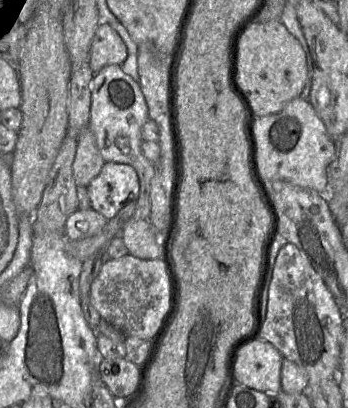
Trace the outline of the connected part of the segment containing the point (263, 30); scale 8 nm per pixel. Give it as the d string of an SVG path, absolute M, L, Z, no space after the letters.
M280 20L257 21L247 28L239 41L237 83L246 94L257 118L280 112L290 101L299 97L308 75L308 65L299 41Z

